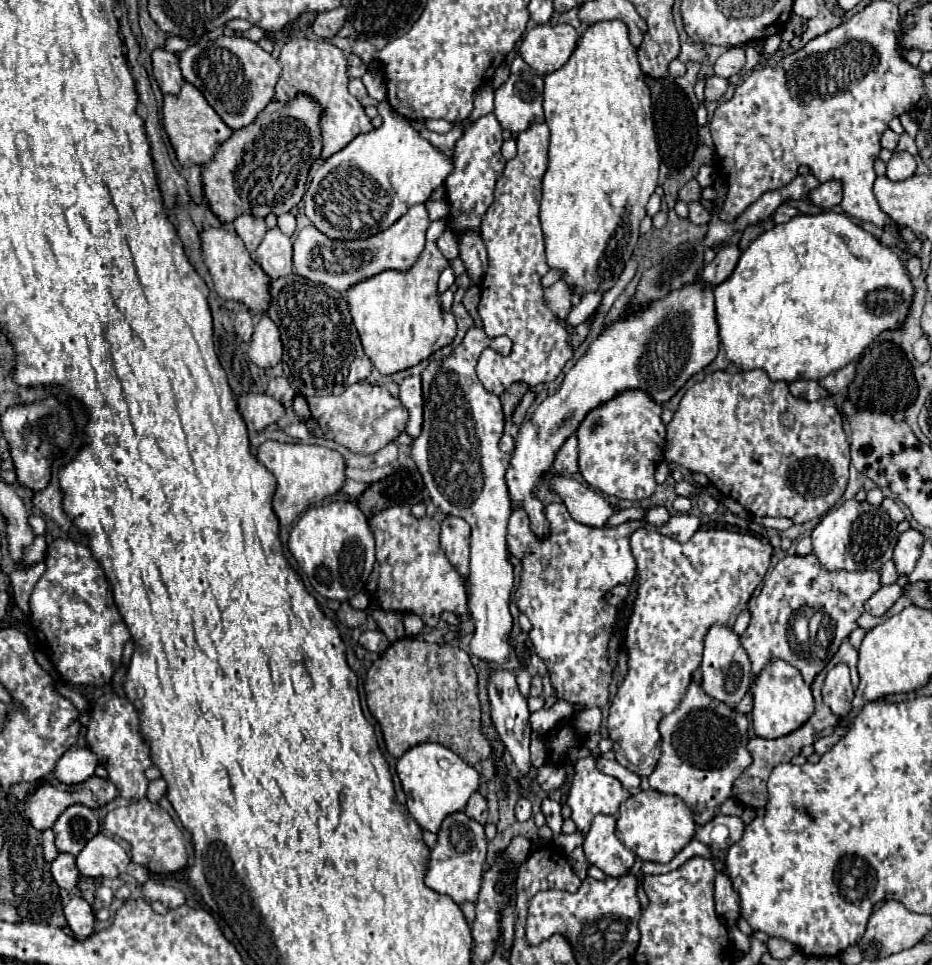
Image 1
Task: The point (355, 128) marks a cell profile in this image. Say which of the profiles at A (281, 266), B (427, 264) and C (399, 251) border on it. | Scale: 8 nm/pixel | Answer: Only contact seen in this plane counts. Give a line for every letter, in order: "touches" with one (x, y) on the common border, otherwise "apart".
A: apart
B: apart
C: apart

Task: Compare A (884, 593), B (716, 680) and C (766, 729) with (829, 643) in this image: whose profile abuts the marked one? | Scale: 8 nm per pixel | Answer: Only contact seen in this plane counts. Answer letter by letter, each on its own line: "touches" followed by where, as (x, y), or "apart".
A: touches (870, 597)
B: touches (746, 655)
C: touches (790, 665)

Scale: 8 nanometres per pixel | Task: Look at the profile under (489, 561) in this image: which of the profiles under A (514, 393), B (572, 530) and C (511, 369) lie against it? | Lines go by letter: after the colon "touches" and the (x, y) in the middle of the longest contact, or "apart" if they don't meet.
A: touches (502, 407)
B: touches (507, 533)
C: touches (478, 376)

